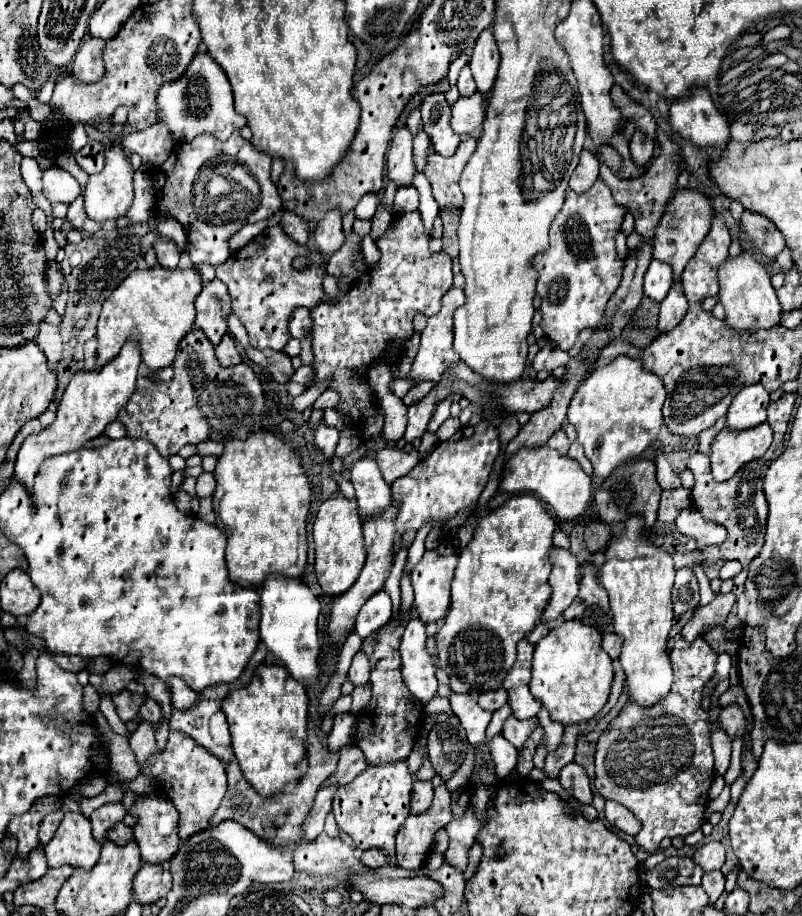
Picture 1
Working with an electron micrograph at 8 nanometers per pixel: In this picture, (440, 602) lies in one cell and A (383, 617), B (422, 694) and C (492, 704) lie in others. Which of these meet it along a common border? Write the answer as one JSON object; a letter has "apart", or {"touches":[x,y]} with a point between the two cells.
{"A":"apart","B":{"touches":[420,618]},"C":"apart"}

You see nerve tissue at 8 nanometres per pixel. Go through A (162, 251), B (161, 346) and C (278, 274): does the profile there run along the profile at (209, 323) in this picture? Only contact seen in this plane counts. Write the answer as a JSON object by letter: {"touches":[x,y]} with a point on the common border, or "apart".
{"A":"apart","B":{"touches":[195,307]},"C":{"touches":[227,290]}}

